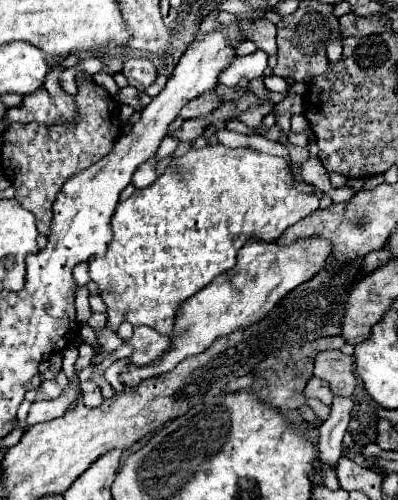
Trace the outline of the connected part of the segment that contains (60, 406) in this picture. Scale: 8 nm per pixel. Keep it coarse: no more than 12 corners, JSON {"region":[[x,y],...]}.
{"region":[[79,373],[67,383],[67,391],[53,401],[35,401],[27,425],[61,417],[79,393]]}

